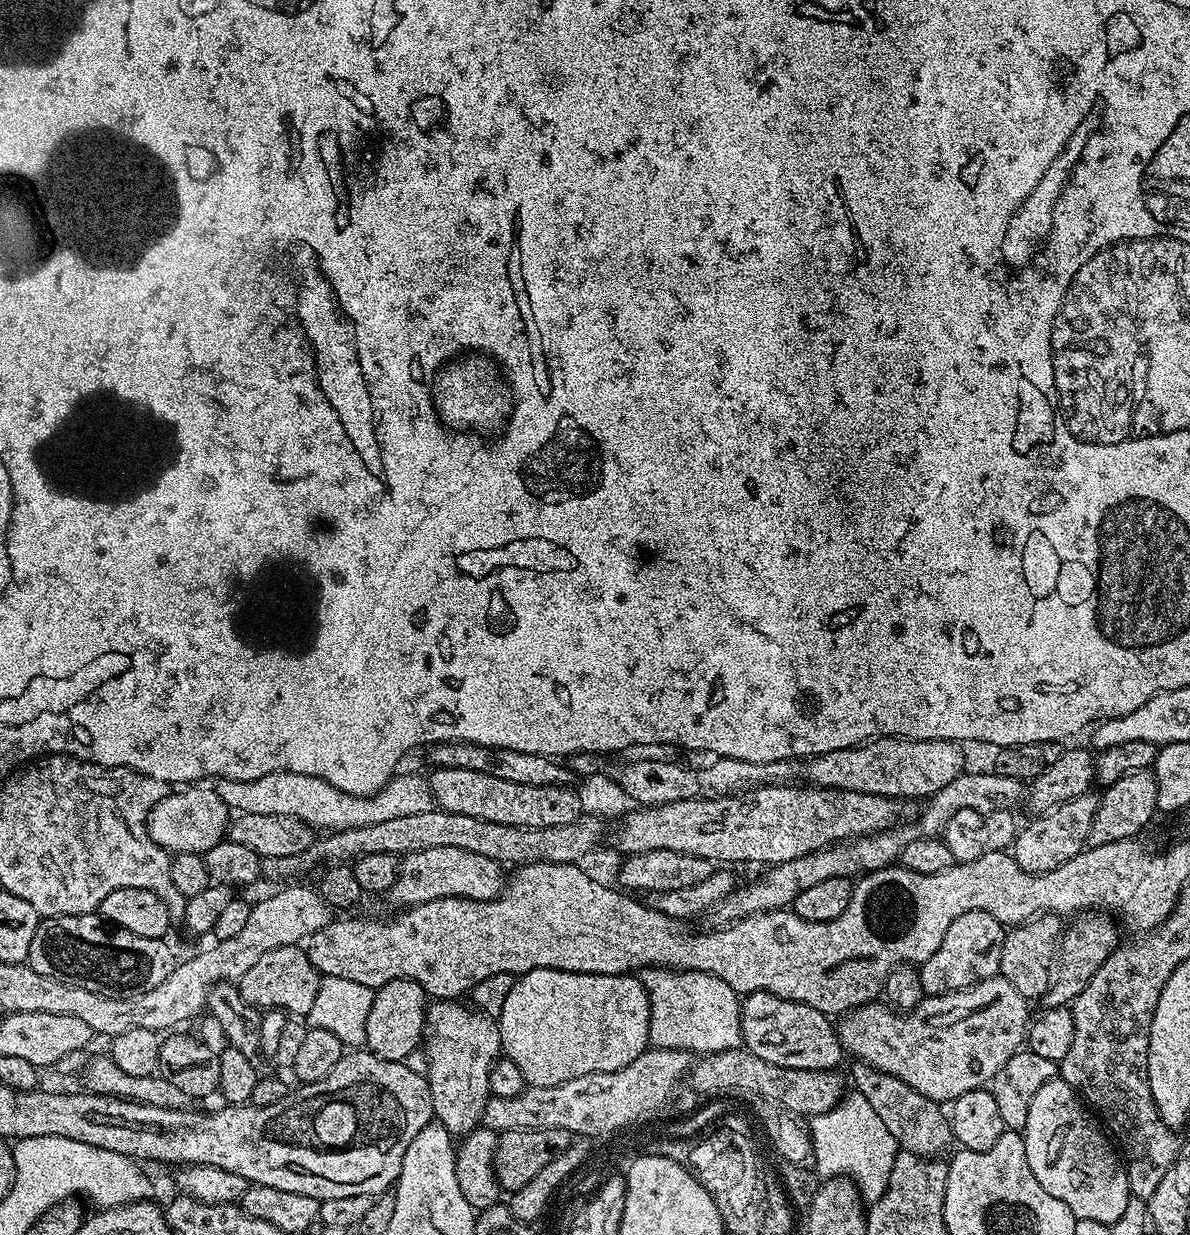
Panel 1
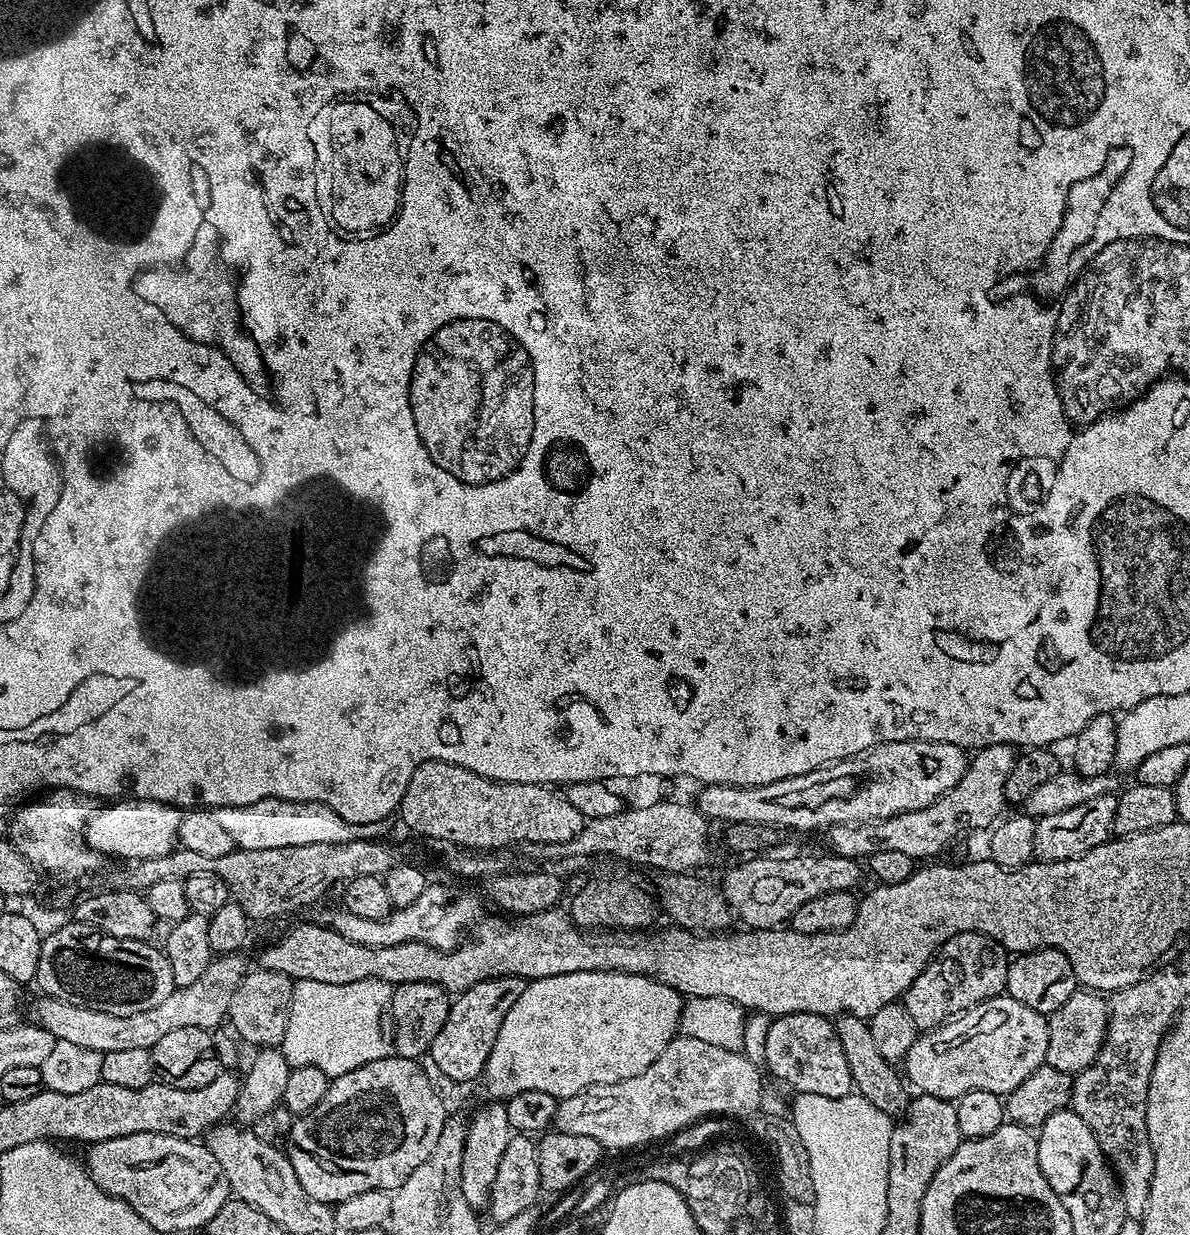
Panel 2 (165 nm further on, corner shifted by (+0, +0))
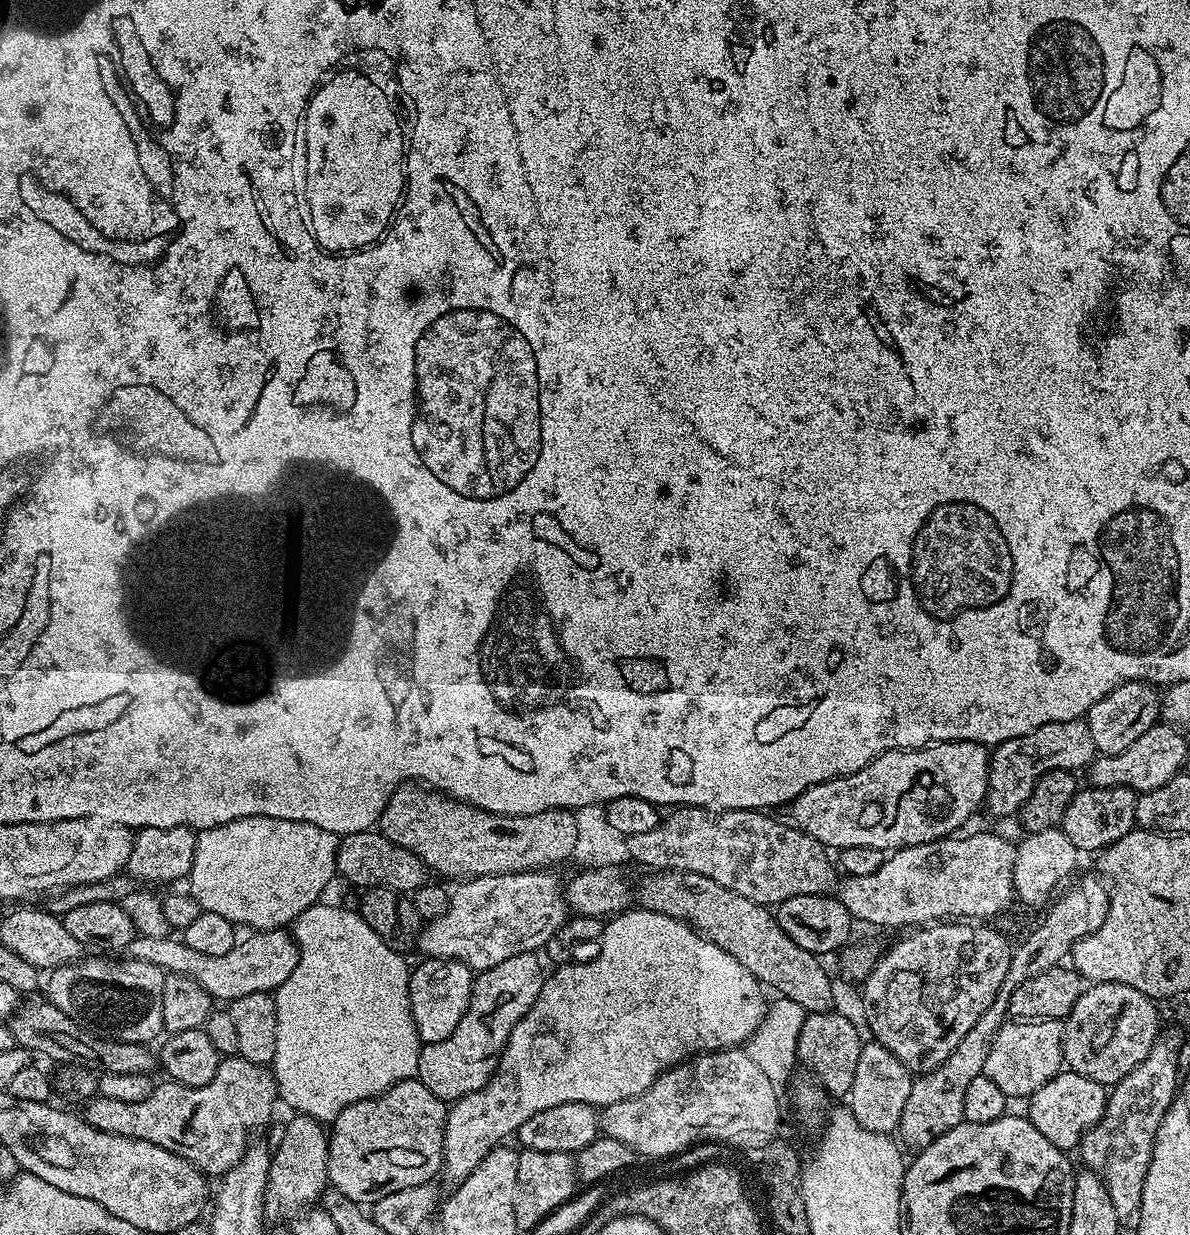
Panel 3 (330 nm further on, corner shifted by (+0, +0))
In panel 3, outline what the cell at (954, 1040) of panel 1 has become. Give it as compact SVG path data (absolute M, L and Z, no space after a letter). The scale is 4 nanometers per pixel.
M1016 1018L1005 1022L992 1043L983 1075L988 1076L990 1082L995 1082L1001 1088L1002 1094L1009 1098L1032 1096L1065 1067L1063 1041L1064 1025L1058 1020L1031 1021Z

